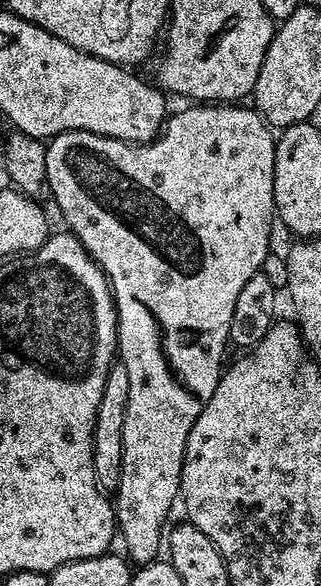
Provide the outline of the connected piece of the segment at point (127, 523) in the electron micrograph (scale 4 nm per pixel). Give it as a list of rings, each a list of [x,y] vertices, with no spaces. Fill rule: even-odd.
[[[198,103],[194,109],[182,109],[178,114],[171,116],[167,120],[163,130],[148,145],[132,145],[128,141],[117,141],[111,137],[101,137],[88,131],[73,129],[67,133],[59,133],[46,145],[47,153],[47,179],[49,196],[58,203],[64,213],[69,232],[80,239],[80,243],[88,251],[88,255],[102,269],[103,275],[110,283],[110,292],[114,294],[114,308],[118,310],[118,351],[117,356],[121,364],[128,367],[128,411],[124,419],[124,459],[122,460],[122,474],[120,483],[116,490],[116,529],[120,534],[120,541],[126,544],[124,550],[125,556],[129,558],[135,566],[141,567],[150,564],[159,556],[158,548],[162,549],[164,545],[164,530],[167,528],[166,516],[170,513],[170,508],[176,505],[180,497],[182,487],[182,464],[186,458],[186,440],[196,423],[196,419],[202,414],[204,399],[210,396],[214,389],[214,382],[222,376],[224,364],[222,365],[222,356],[228,350],[230,339],[230,324],[232,323],[232,311],[236,307],[236,297],[244,288],[244,283],[252,279],[252,275],[260,272],[263,263],[266,261],[270,249],[270,224],[275,224],[276,210],[274,208],[274,142],[275,134],[269,125],[262,119],[262,114],[253,108],[241,109],[243,106],[238,103]],[[185,325],[199,325],[206,329],[202,337],[198,333],[189,333],[182,329]],[[164,337],[170,337],[172,343],[177,343],[179,347],[185,345],[198,345],[203,341],[206,346],[198,353],[198,372],[196,375],[190,375],[185,378],[184,383],[194,383],[197,395],[192,399],[180,399],[172,401],[172,387],[162,381],[162,373],[154,373],[160,367],[160,351],[152,353],[148,349],[148,343],[162,343]],[[176,403],[190,403],[192,409],[170,409],[166,405],[176,405]]]

